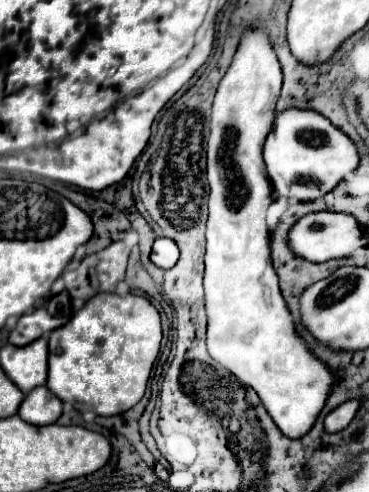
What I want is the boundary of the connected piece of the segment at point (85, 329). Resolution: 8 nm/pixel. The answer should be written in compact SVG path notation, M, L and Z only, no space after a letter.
M98 294L80 308L68 324L50 334L50 360L48 360L48 388L62 400L72 404L78 412L92 410L98 416L114 416L130 410L146 392L146 384L158 358L162 342L162 326L158 310L138 294Z

